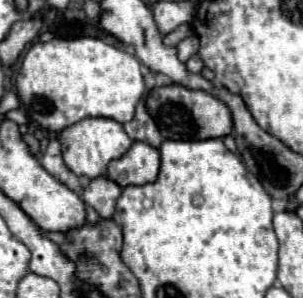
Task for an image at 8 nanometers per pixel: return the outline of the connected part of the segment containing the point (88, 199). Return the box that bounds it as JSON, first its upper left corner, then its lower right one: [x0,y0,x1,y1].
[83,176,121,218]

